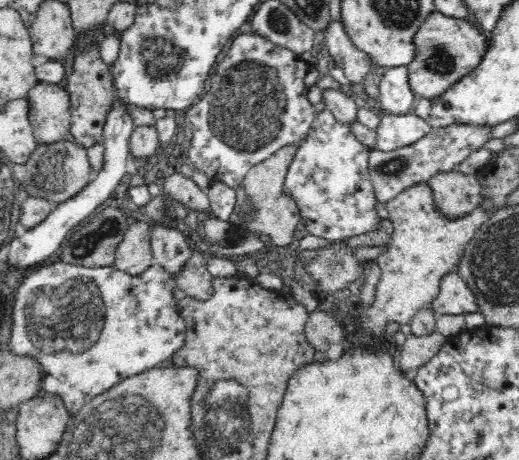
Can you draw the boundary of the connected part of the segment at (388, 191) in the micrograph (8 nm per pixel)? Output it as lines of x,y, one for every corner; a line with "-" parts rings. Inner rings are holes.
453,124
433,128
415,143
393,151
370,150
369,168
375,198
387,203
413,185
428,183
437,173
447,173
460,165
471,153
479,151
491,139
491,128
486,125

